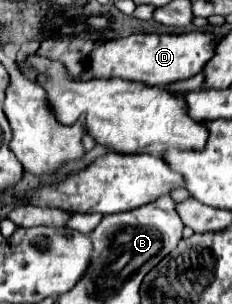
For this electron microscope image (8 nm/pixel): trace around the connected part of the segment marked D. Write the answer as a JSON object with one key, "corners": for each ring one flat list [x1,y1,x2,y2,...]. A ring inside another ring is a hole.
{"corners":[[181,33,181,35,129,35,125,39,105,41,103,45,95,47,89,55,89,67,83,71,81,79,93,77,121,77,127,81,141,81,145,85,165,87,167,83,187,79,191,75,201,73,203,65,213,57,215,51,215,37,211,33]]}

